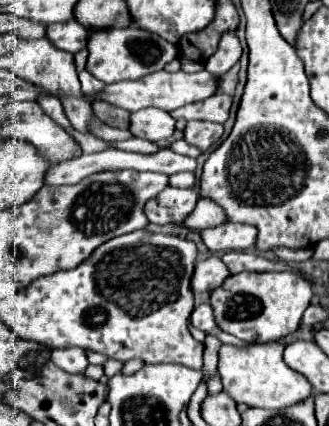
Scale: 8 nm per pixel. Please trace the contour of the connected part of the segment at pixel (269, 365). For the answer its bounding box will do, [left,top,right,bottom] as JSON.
[218,341,312,409]

